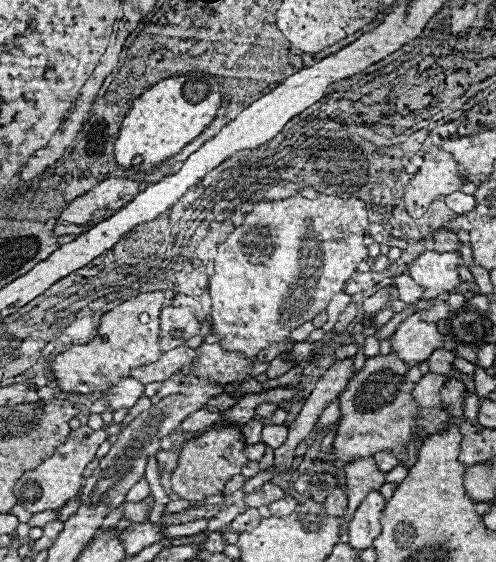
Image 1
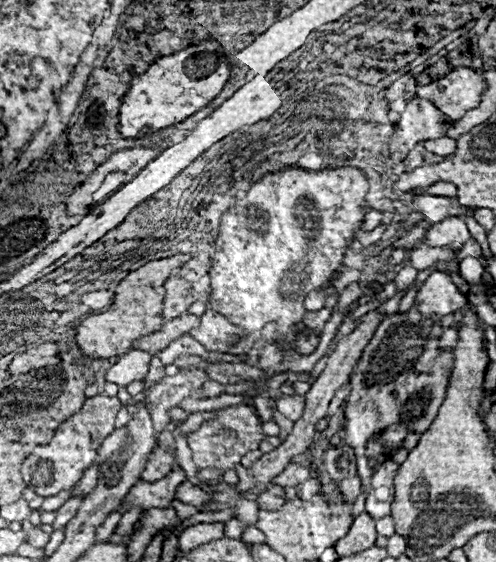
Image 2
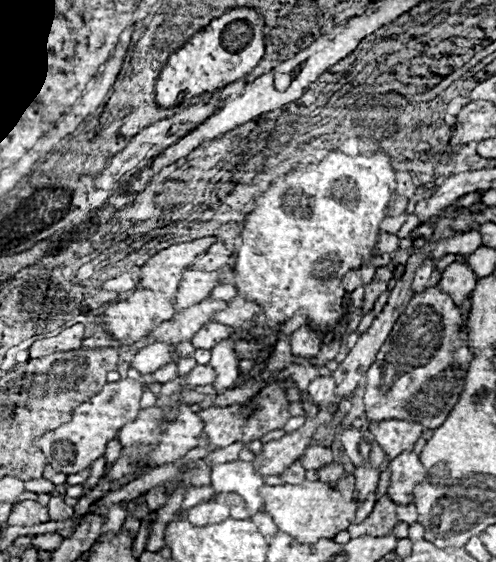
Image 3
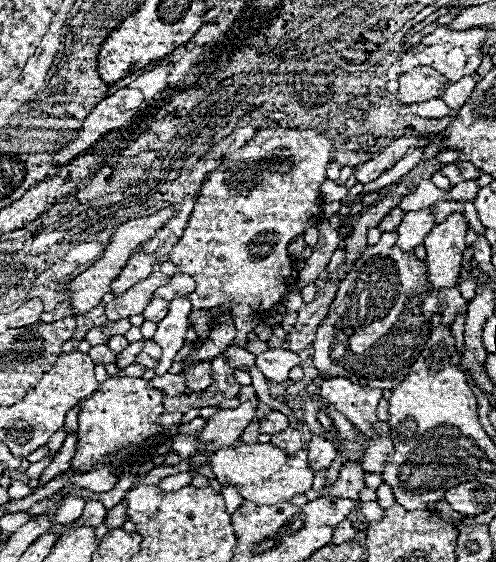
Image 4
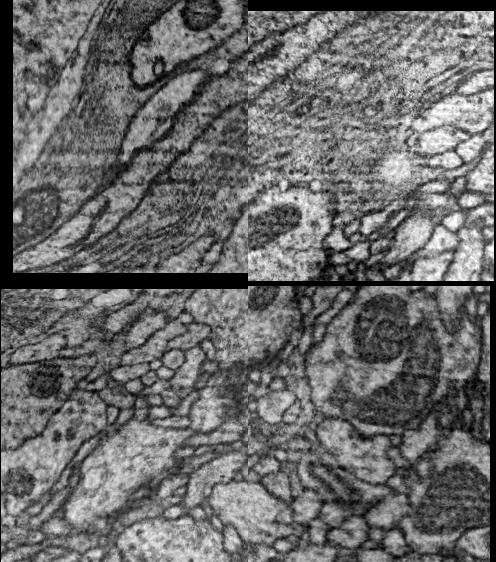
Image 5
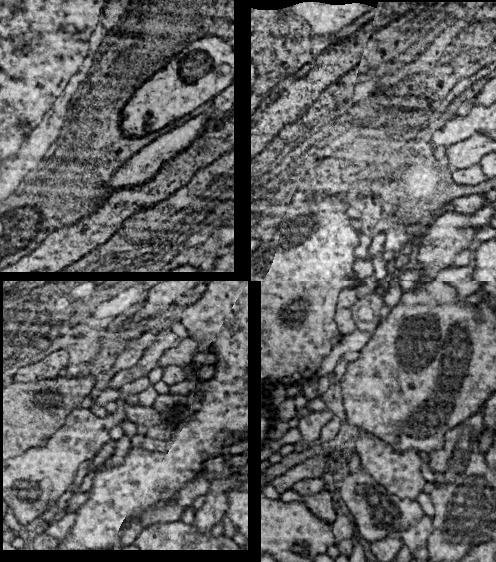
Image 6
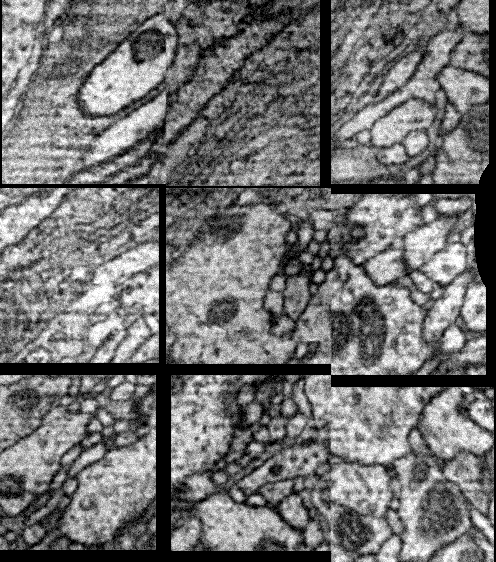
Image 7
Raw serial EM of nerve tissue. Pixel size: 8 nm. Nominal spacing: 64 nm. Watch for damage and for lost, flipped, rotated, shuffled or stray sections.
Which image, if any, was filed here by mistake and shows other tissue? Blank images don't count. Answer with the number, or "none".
none

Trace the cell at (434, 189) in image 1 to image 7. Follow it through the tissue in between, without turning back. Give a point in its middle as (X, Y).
(414, 116)

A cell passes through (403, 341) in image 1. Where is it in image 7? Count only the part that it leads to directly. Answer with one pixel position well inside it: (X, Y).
(388, 268)

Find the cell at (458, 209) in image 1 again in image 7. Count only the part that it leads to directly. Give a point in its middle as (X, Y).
(396, 155)

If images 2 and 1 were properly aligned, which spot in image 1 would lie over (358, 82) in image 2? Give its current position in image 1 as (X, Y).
(377, 137)

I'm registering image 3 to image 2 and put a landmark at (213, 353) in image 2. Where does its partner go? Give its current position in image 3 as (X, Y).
(247, 335)

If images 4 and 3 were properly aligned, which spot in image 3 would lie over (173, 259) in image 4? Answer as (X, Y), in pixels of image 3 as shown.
(225, 282)

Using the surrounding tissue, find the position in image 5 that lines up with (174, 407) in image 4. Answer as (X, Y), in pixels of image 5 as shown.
(181, 445)

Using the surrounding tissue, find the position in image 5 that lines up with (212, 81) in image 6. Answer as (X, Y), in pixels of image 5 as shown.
(223, 24)

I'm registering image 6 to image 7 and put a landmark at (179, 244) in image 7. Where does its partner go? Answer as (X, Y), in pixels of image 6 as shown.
(211, 260)

